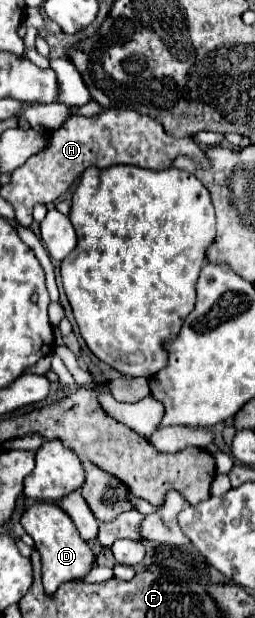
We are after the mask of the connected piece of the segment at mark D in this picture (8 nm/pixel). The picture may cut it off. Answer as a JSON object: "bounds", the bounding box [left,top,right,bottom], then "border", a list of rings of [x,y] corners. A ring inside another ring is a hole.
{"bounds":[21,503,95,595],"border":[[[33,503],[21,515],[21,525],[27,531],[27,535],[33,537],[35,549],[41,553],[43,587],[45,587],[47,595],[53,595],[61,583],[83,577],[93,569],[95,555],[93,555],[91,547],[79,537],[79,531],[77,531],[75,523],[71,521],[71,517],[59,505]]]}

